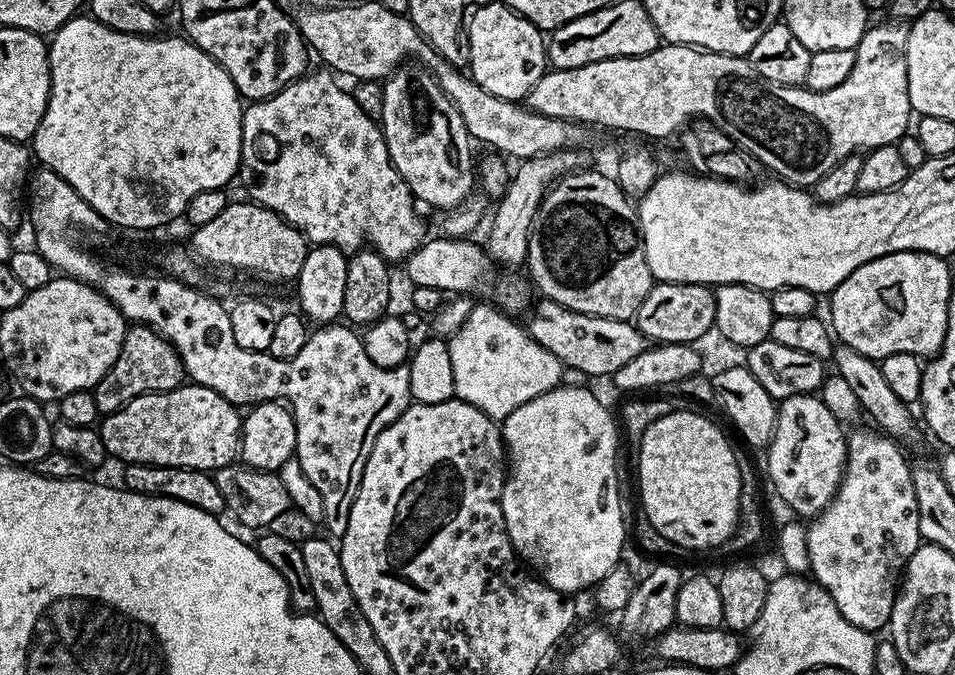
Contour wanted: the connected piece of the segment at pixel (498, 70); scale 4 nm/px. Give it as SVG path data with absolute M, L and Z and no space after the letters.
M490 2L470 18L468 45L472 79L482 86L482 90L490 90L490 94L498 98L523 101L538 78L545 74L548 64L545 33L503 2Z

